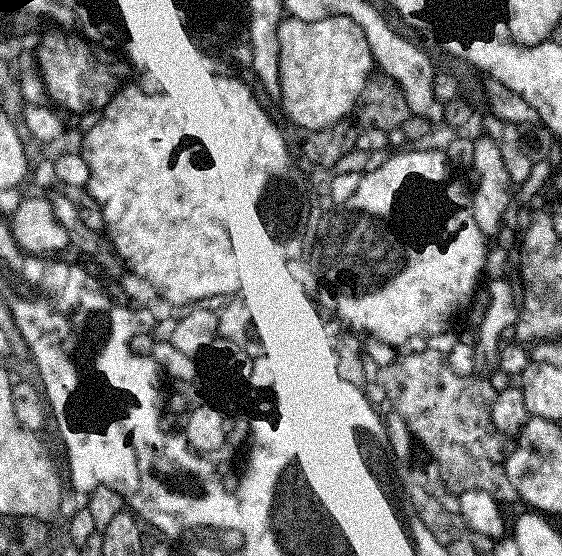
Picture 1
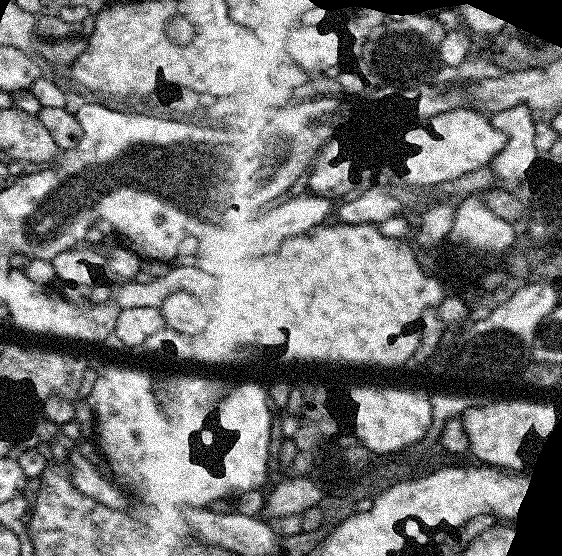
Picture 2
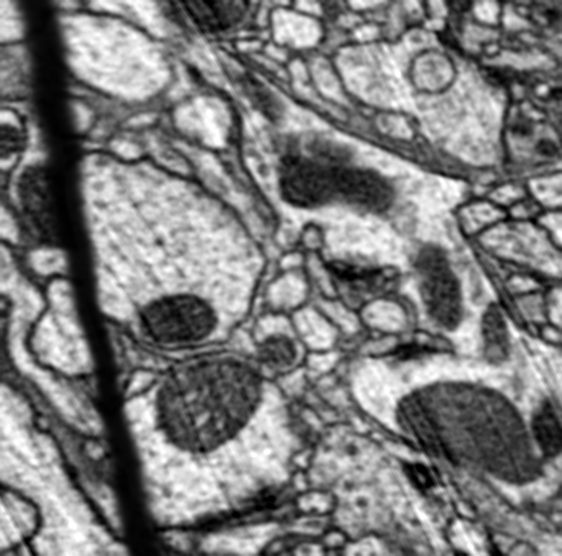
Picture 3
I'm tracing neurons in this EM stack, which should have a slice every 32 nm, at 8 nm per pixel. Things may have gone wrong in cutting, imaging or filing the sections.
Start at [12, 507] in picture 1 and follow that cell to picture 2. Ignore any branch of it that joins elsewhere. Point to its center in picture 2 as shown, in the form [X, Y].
[127, 52]

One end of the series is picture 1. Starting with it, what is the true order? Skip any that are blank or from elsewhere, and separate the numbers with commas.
1, 3, 2

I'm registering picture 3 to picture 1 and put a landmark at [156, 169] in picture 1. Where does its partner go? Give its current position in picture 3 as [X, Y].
[123, 220]

